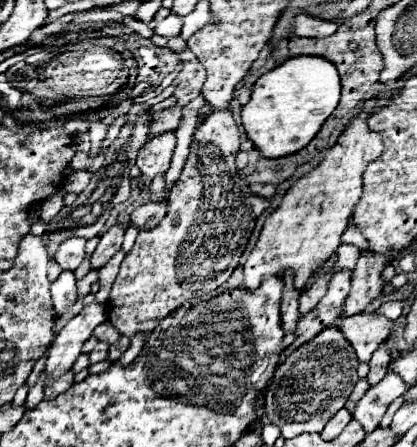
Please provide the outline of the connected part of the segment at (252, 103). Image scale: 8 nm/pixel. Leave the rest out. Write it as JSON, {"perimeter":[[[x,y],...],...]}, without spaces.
{"perimeter":[[[297,56],[297,58],[291,58],[285,64],[277,66],[275,70],[263,74],[255,82],[251,100],[241,110],[243,128],[245,128],[249,140],[255,144],[255,148],[261,152],[263,158],[291,156],[291,154],[303,150],[317,136],[317,132],[321,130],[323,122],[337,108],[339,94],[341,94],[341,82],[339,82],[339,72],[337,72],[335,64],[331,64],[329,60],[319,58],[319,56]]]}

